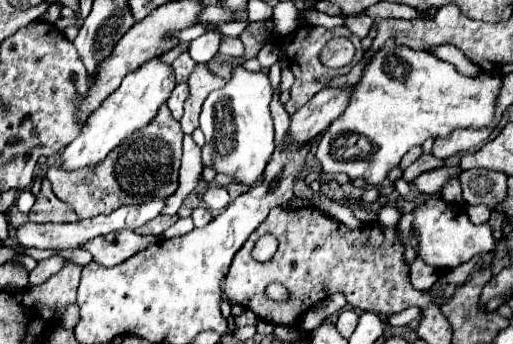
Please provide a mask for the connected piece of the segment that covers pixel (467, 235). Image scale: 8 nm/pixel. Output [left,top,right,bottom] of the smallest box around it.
[412,197,496,269]

